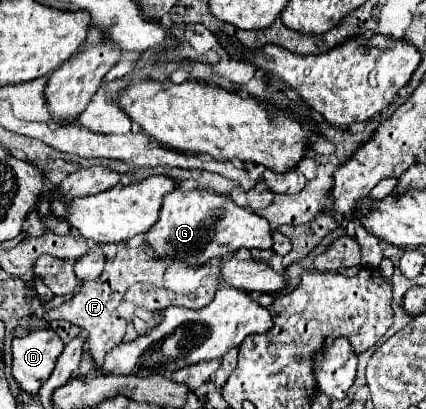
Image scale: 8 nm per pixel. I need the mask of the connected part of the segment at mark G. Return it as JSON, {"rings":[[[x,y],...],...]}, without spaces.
{"rings":[[[177,190],[165,196],[159,222],[145,234],[145,238],[159,256],[185,260],[191,266],[201,266],[213,258],[233,254],[239,248],[271,248],[273,244],[271,228],[265,218],[207,190]]]}

